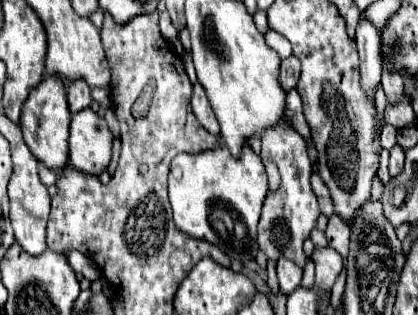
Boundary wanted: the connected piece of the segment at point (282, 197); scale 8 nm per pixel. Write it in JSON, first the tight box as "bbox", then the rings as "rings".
{"bbox":[257,124,321,268],"rings":[[[281,124],[273,130],[267,130],[261,146],[261,156],[267,160],[273,160],[279,166],[283,182],[279,190],[275,194],[269,194],[263,204],[263,214],[259,220],[259,236],[257,236],[259,250],[271,260],[277,260],[283,256],[283,258],[291,258],[299,268],[305,268],[307,256],[303,252],[303,240],[315,228],[317,218],[321,214],[309,182],[313,168],[309,162],[305,140],[293,128],[289,128],[287,124]]]}

